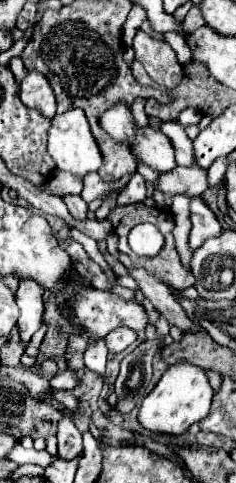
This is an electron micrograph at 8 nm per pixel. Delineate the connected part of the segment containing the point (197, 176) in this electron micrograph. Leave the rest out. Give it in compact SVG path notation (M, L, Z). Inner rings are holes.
M176 167L174 171L162 173L158 187L164 195L184 193L186 197L198 197L208 189L208 171L202 167Z

